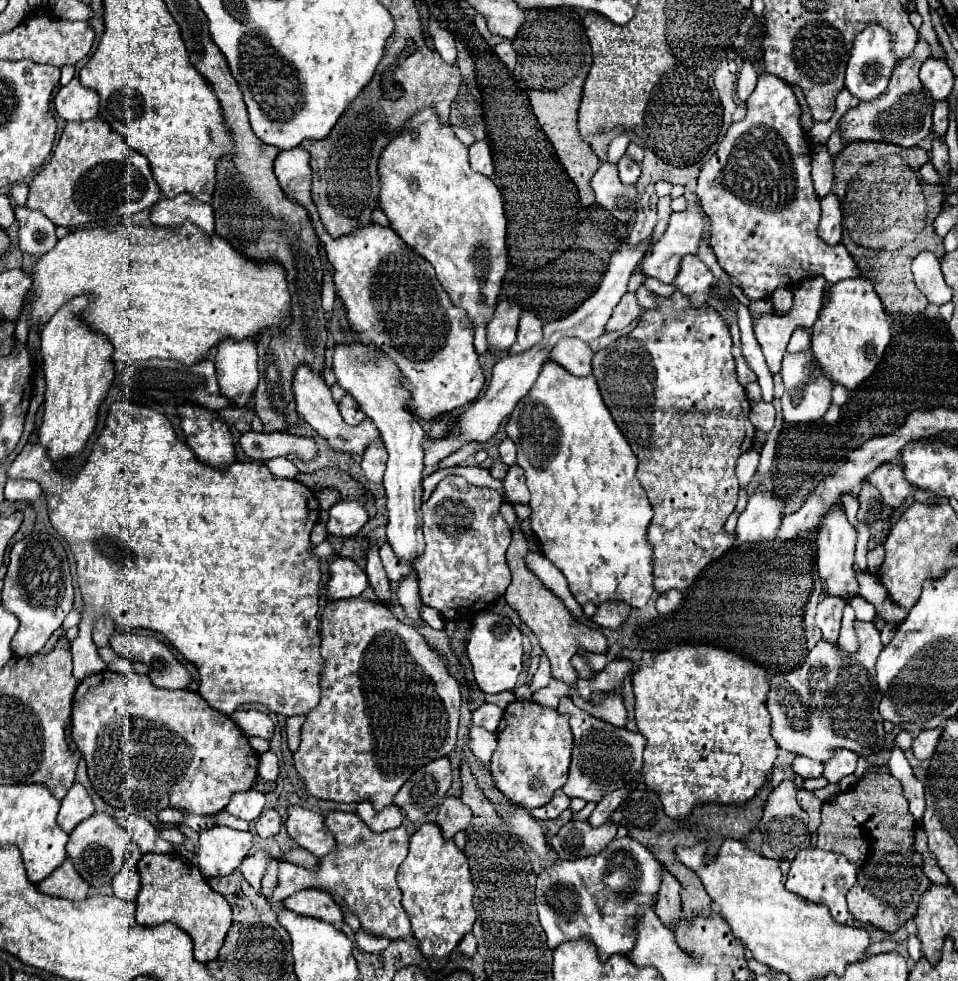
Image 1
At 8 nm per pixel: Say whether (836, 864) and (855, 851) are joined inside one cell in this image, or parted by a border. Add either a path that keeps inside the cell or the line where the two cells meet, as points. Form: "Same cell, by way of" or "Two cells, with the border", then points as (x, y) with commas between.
Two cells, with the border (817, 848), (822, 849), (822, 851), (831, 851), (845, 855), (846, 859), (857, 867), (857, 881), (852, 885), (847, 894), (847, 906), (852, 917)

